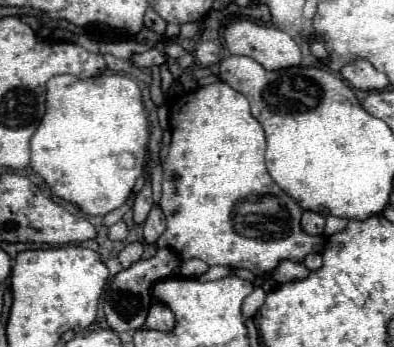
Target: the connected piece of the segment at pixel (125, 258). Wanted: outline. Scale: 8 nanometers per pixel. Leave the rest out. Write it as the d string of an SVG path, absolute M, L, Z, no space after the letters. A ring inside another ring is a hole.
M133 242L133 244L127 244L119 252L119 262L123 264L123 268L129 268L133 262L141 260L141 256L143 256L143 244L141 242Z

